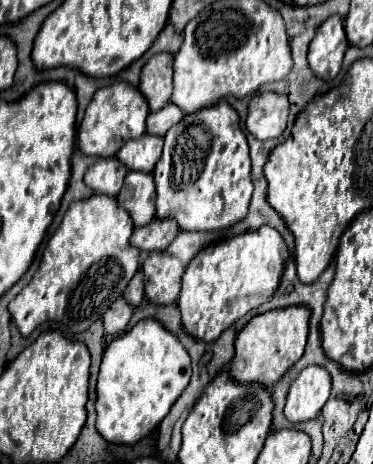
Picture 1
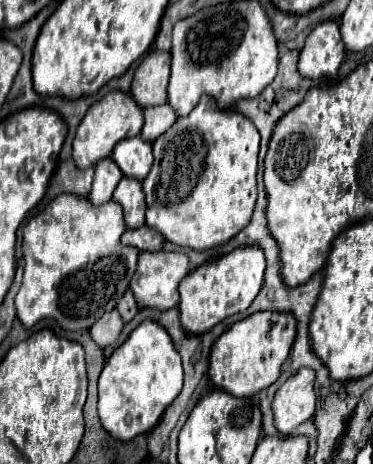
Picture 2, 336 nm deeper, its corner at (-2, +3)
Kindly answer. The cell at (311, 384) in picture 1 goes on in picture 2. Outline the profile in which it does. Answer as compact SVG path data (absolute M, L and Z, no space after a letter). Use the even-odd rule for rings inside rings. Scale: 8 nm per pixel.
M300 369L276 393L272 411L274 425L282 435L290 435L300 423L312 419L316 407L316 375L312 369Z

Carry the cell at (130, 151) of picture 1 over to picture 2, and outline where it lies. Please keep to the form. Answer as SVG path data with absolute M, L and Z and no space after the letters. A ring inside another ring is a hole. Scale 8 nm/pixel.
M140 135L124 139L114 147L112 159L126 177L142 181L152 167L152 143L144 141Z

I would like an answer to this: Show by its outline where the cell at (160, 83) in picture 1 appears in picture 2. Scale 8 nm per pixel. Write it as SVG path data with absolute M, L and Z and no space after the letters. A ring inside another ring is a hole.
M148 51L142 63L134 71L132 97L140 107L164 105L168 93L170 77L170 53L168 51Z

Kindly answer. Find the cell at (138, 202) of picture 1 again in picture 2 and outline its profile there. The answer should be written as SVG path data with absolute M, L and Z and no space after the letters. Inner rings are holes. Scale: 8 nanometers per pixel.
M122 177L122 181L118 183L112 199L122 205L128 229L138 229L146 223L144 221L146 201L144 201L144 191L142 191L140 181L136 181L132 177Z

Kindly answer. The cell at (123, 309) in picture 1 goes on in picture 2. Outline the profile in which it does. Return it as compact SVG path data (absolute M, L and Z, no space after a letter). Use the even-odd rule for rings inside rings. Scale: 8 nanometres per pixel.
M112 309L112 311L104 313L104 317L100 317L100 321L96 321L96 325L92 325L90 333L92 333L92 339L96 341L96 345L108 347L108 345L116 343L122 327L124 327L124 321L122 321L118 309Z

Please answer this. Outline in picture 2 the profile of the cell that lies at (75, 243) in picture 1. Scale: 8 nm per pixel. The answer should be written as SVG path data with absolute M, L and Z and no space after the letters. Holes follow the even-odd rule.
M60 195L42 213L32 217L24 227L24 279L16 295L16 313L24 327L36 325L40 319L56 319L66 331L90 329L106 311L112 311L136 271L138 249L120 243L126 231L122 209L116 201L94 207L86 197Z

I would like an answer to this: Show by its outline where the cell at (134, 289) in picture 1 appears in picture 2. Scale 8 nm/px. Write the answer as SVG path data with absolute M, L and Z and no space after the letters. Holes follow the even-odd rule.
M128 289L128 293L124 293L124 297L118 301L118 311L122 315L124 321L130 321L136 313L138 313L138 305L134 299L134 293Z

